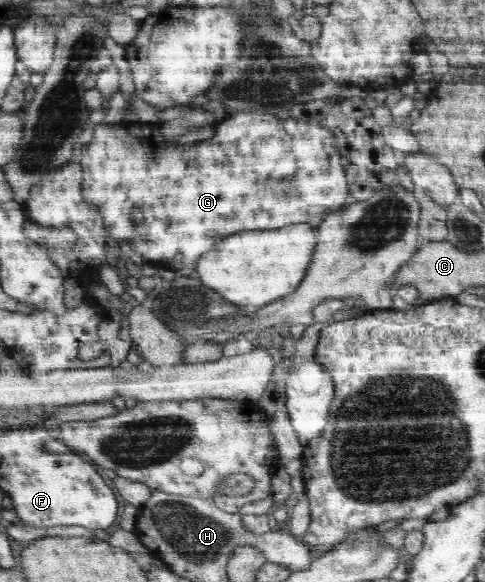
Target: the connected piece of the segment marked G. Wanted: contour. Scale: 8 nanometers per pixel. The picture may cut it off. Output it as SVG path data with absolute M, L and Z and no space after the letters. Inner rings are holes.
M262 111L245 112L219 121L218 131L212 138L174 149L174 139L167 139L160 132L162 123L94 125L94 140L77 156L84 170L83 202L99 210L110 234L107 238L128 239L134 252L142 254L146 263L157 269L177 273L193 271L198 258L218 244L212 240L242 230L276 230L302 222L314 224L314 220L320 222L346 204L348 188L340 164L342 158L334 136L322 126L304 124L292 117L278 120ZM139 215L141 221L134 224L130 218Z

